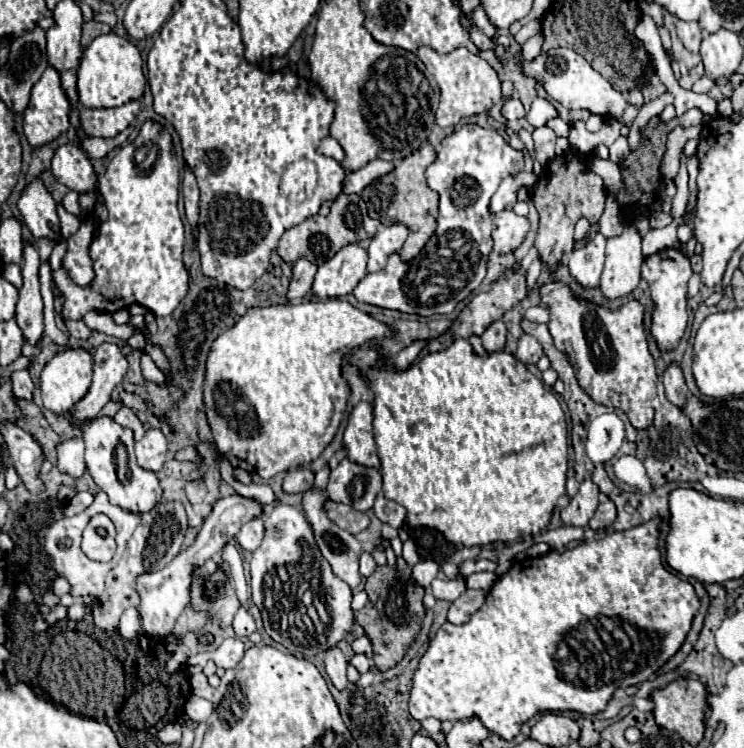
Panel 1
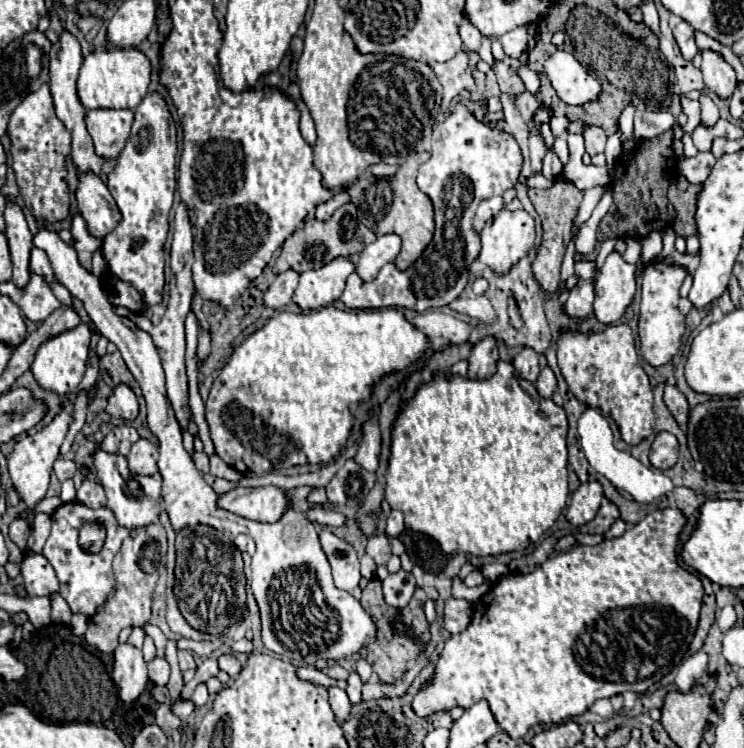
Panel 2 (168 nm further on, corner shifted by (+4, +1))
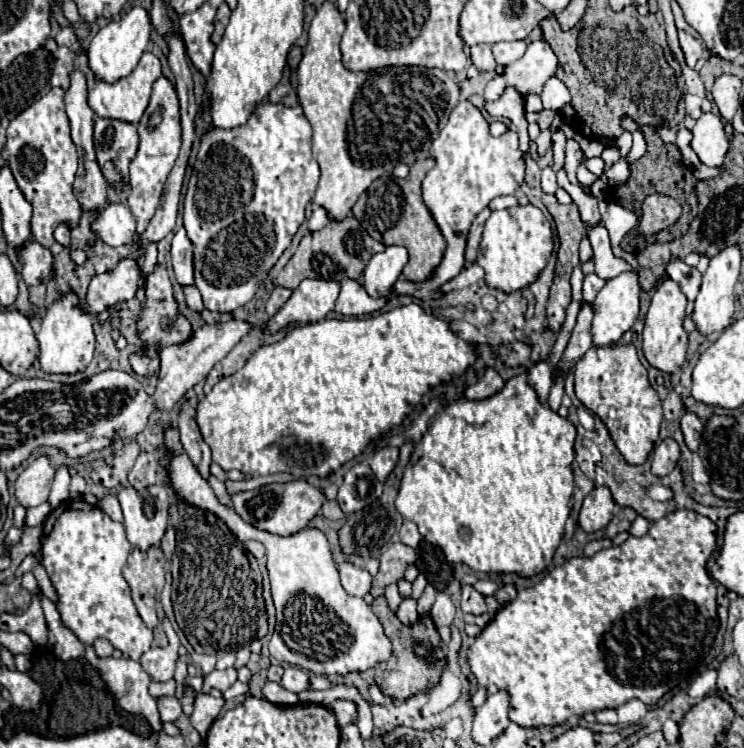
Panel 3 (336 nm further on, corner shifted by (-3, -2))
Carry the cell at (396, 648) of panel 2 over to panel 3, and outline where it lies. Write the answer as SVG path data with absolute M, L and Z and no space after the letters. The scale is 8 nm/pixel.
M376 597L374 603L372 603L372 611L380 619L380 623L384 627L384 633L392 641L392 647L394 647L392 657L374 667L376 685L382 689L382 693L386 693L386 695L390 695L392 699L398 699L398 701L402 701L402 699L406 699L406 697L410 697L418 691L426 691L428 681L430 679L440 679L442 669L446 665L446 645L442 643L432 617L426 613L414 625L406 627L406 625L400 623L396 613L388 607L386 597Z

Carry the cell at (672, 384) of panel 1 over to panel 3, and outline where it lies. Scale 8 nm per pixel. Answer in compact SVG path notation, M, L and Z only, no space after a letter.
M684 409L684 415L680 419L680 427L682 427L682 433L684 433L684 441L688 445L690 451L696 451L698 449L698 443L700 443L700 437L702 437L702 421L690 413L688 409Z

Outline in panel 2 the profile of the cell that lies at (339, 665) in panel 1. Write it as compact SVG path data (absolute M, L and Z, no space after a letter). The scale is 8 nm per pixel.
M329 688L329 704L331 704L331 710L335 714L335 720L339 724L343 724L343 722L349 720L351 702L349 702L345 690L341 690L341 688Z

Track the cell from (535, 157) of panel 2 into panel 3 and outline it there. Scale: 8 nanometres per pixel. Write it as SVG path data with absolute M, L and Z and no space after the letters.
M550 167L542 169L542 191L544 191L544 193L554 193L556 189L558 189L556 173L554 173Z

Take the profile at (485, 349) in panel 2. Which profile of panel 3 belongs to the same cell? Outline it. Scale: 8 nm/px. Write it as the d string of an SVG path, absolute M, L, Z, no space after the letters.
M486 367L486 369L480 369L480 373L476 377L476 383L472 387L466 387L464 397L468 397L468 399L486 399L486 397L494 395L496 391L500 391L502 387L504 387L504 381L502 381L498 369Z

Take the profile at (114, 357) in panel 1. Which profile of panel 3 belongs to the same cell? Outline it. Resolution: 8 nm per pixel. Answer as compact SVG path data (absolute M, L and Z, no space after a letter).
M46 455L36 457L16 479L16 499L20 505L36 507L48 501L56 469Z

